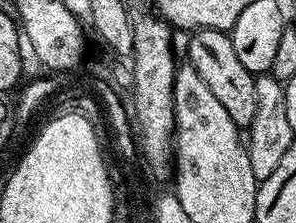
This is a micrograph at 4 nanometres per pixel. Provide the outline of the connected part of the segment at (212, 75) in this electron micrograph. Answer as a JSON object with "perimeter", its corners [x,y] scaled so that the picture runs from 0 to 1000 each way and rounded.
{"perimeter":[[[662,135],[642,157],[632,188],[639,287],[655,300],[706,404],[733,448],[747,448],[747,484],[774,502],[774,538],[787,538],[811,574],[841,574],[855,556],[855,520],[868,520],[868,395],[861,390],[865,336],[814,287],[801,229],[787,215],[777,148],[747,135]]]}

